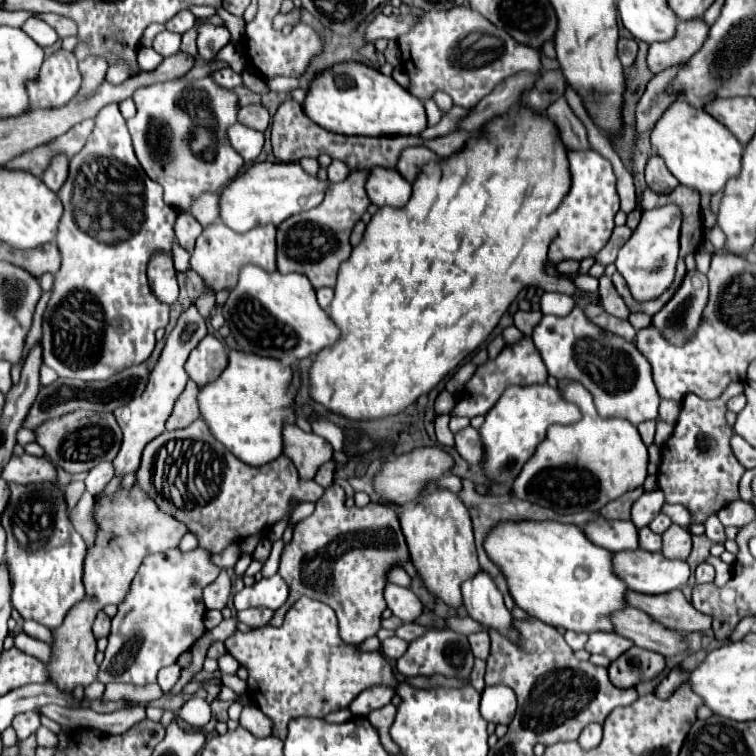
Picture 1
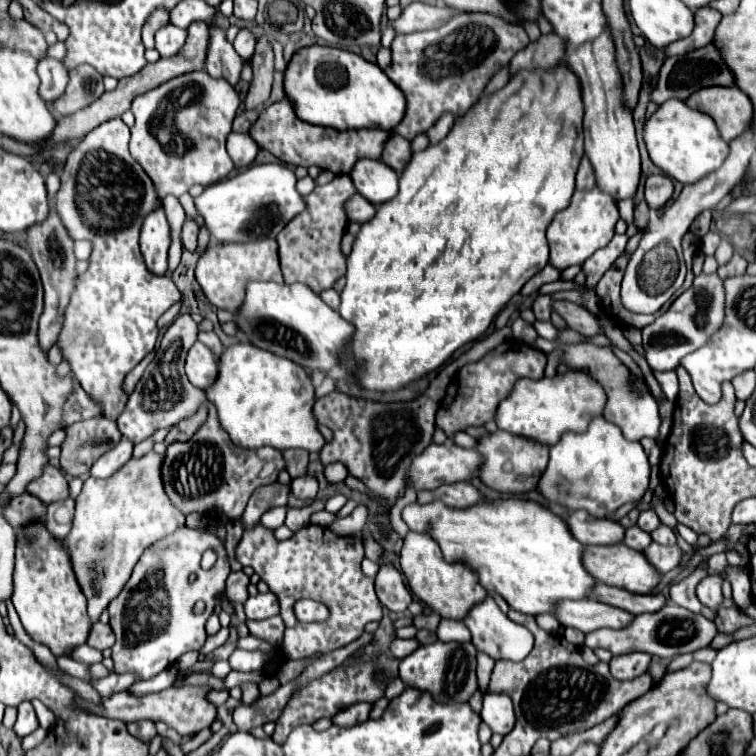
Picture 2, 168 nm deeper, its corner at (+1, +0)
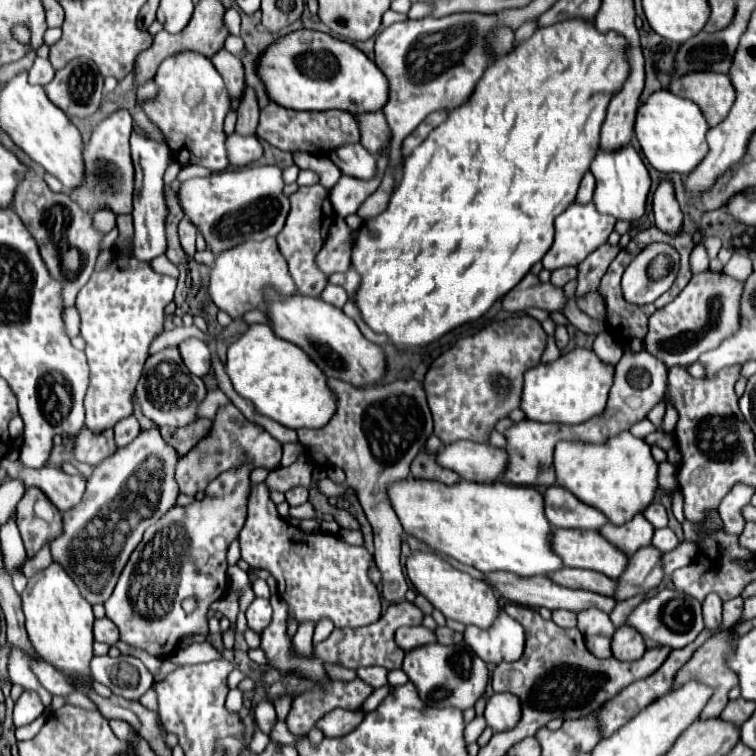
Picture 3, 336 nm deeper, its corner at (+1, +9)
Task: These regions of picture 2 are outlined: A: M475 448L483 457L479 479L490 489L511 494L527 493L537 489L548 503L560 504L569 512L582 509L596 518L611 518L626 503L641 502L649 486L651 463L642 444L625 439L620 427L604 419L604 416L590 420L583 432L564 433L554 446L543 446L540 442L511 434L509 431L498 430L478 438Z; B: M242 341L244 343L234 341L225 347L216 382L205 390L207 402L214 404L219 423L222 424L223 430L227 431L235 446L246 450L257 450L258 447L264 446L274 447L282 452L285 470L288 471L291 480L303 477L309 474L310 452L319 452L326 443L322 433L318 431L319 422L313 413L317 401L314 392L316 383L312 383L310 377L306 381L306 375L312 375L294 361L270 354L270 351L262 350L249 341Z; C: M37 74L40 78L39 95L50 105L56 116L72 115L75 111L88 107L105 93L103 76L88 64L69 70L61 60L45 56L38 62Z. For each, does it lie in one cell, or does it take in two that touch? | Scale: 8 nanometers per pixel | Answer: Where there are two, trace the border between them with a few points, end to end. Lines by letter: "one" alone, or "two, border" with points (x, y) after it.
A: two, border (551, 446), (548, 449), (548, 461), (545, 469), (538, 478), (537, 488)
B: two, border (281, 451), (298, 447), (309, 452)
C: two, border (69, 70), (64, 90), (60, 96), (49, 104)

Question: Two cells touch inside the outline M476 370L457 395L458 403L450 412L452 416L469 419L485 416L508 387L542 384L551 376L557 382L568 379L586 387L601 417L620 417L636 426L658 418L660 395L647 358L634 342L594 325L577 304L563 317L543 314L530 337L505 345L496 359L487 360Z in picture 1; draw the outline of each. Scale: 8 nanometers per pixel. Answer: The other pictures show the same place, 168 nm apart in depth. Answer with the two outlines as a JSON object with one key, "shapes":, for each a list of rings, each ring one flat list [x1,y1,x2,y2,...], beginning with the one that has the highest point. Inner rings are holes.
{"shapes":[[[575,304,571,313,563,317,543,314,543,318,533,328,530,336,535,348,541,354,548,376,554,377,557,382,568,379,569,382,581,383,593,395,595,407,601,417,620,417,636,426,639,426,642,421,658,418,660,395,657,392,657,386,653,380,653,370,651,364,647,362,647,358,642,355,634,342,622,339,622,337,594,325,591,319,584,314,583,307]],[[524,336,517,343,505,345,496,359,487,360,487,363,479,365,476,370,473,377,464,385,462,392,457,395,458,403,450,412,452,416,468,417,469,419,485,416,508,387,542,384,548,378,545,363,535,348,531,336]]]}

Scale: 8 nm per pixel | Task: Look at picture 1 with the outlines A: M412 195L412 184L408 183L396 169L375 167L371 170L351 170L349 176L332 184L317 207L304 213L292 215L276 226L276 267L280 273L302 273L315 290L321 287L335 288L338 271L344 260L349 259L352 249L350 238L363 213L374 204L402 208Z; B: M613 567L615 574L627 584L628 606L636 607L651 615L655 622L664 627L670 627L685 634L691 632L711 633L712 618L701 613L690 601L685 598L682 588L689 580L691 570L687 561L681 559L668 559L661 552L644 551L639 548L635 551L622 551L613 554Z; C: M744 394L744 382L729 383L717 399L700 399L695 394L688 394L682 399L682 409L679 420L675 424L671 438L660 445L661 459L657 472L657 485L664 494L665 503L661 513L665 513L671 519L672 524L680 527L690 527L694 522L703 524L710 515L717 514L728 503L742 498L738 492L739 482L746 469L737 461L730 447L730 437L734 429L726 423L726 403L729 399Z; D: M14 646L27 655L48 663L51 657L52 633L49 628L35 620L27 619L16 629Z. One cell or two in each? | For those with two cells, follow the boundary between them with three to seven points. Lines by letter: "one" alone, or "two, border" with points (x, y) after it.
A: two, border (370, 170), (364, 184), (364, 189), (371, 204)
B: two, border (679, 589), (675, 588), (658, 594), (647, 594), (645, 592), (629, 590)
C: two, border (665, 503), (679, 502), (689, 510), (694, 521)
D: two, border (20, 628), (30, 636), (50, 643)

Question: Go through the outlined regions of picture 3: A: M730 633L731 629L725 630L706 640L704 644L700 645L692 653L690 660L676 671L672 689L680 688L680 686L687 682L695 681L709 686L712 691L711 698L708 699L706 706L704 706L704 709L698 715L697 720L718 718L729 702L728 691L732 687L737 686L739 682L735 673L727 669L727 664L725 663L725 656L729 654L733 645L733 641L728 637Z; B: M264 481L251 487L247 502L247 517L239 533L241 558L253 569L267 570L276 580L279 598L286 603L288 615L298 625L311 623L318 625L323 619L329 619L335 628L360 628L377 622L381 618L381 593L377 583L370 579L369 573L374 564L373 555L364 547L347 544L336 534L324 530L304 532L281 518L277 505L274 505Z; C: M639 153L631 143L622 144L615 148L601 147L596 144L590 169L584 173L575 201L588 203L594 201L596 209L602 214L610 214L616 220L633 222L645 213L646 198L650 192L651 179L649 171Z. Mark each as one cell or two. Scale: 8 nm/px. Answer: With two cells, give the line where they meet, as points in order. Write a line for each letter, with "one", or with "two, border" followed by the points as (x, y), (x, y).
A: one
B: one
C: two, border (588, 171), (593, 175), (594, 179), (593, 200)

